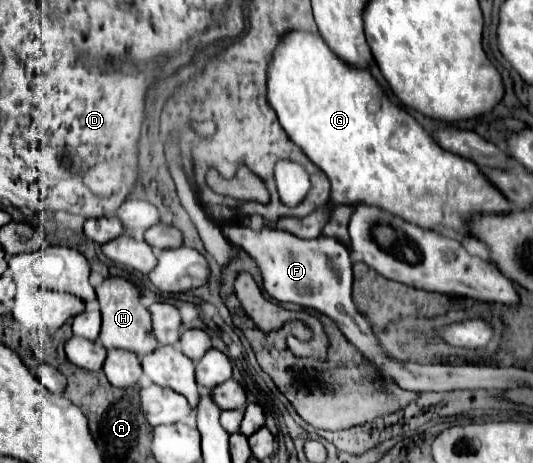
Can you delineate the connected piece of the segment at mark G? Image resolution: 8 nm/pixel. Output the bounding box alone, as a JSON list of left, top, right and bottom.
[251,30,509,238]

